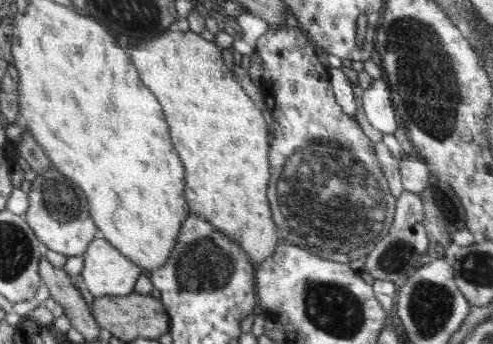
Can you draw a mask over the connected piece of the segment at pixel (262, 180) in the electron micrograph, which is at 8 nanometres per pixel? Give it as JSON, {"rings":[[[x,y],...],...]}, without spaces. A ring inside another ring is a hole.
{"rings":[[[176,28],[135,47],[130,57],[138,69],[139,79],[160,101],[170,133],[174,133],[174,145],[178,145],[178,153],[182,153],[182,161],[186,161],[186,201],[190,201],[190,211],[206,217],[216,229],[222,229],[222,233],[236,241],[256,264],[268,259],[279,241],[266,199],[270,177],[266,123],[258,107],[234,81],[216,44],[192,30],[182,32]]]}

